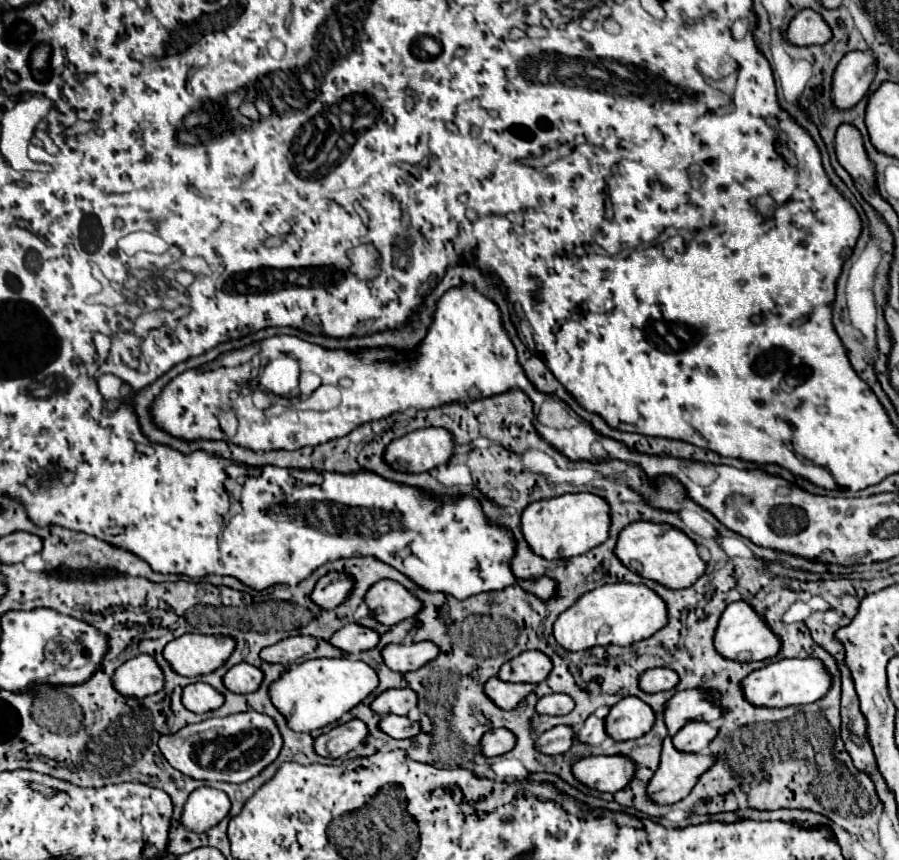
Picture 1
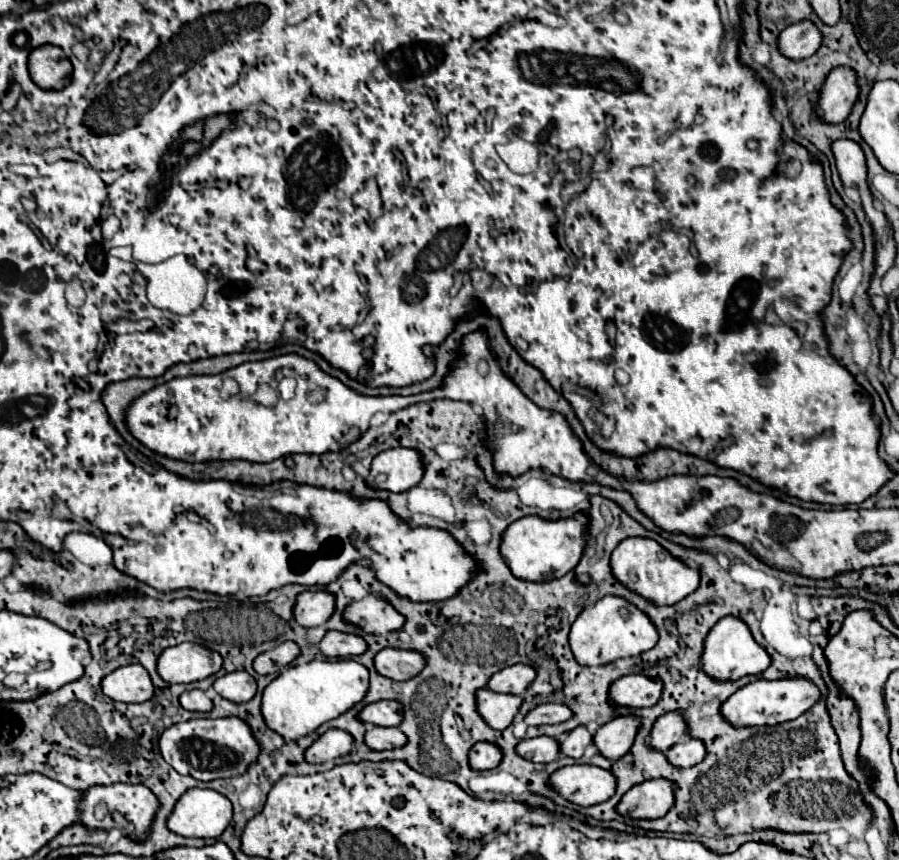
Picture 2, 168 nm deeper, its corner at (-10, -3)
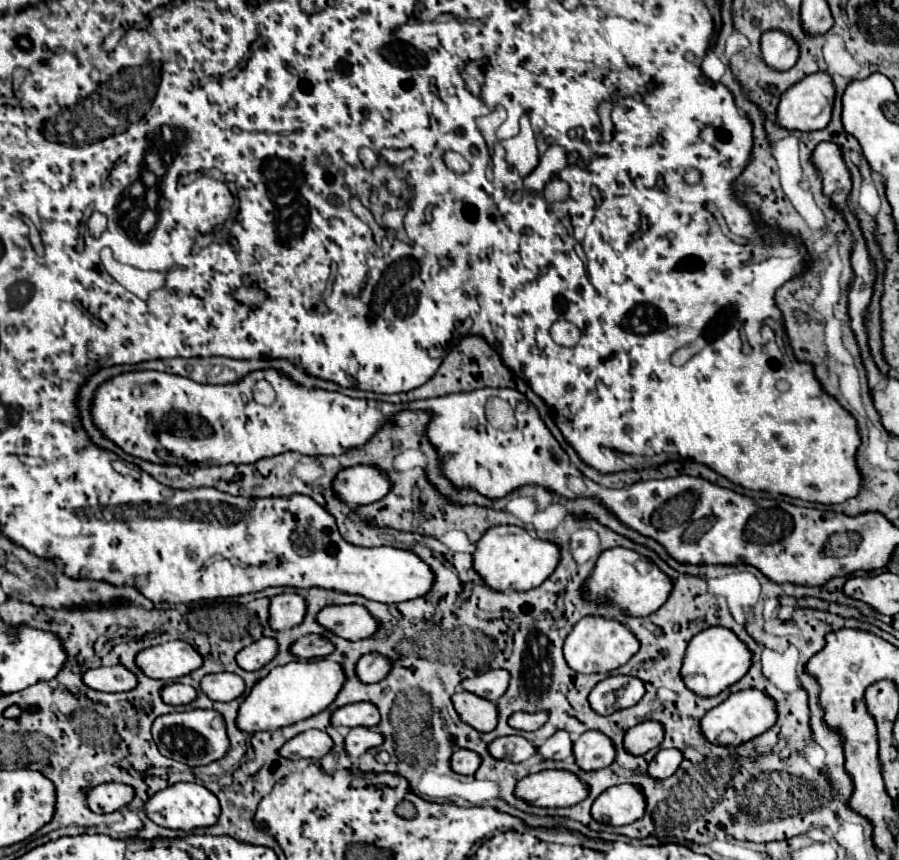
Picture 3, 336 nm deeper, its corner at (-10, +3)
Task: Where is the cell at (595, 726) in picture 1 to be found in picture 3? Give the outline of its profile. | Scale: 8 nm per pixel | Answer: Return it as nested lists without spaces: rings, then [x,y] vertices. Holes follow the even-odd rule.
[[[560,730],[554,736],[550,736],[542,746],[538,746],[536,754],[542,760],[564,760],[570,756],[570,746],[572,746],[570,734]]]

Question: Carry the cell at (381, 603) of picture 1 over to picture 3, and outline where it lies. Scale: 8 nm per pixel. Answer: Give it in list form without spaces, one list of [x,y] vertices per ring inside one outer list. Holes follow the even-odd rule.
[[[358,604],[326,606],[318,612],[316,622],[332,634],[350,642],[370,638],[378,628],[378,622],[370,616],[370,612]]]

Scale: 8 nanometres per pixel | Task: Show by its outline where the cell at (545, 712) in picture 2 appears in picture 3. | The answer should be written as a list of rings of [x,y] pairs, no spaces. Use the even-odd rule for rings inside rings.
[[[516,712],[508,718],[508,726],[516,728],[516,730],[524,730],[524,732],[534,732],[538,728],[544,726],[548,714],[546,712],[538,712],[538,714],[526,714],[526,712]]]

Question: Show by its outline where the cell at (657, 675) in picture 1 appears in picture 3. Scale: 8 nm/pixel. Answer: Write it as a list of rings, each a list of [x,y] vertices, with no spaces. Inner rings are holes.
[[[608,676],[606,680],[598,682],[592,688],[588,702],[596,714],[608,716],[614,714],[616,710],[634,706],[642,696],[644,696],[644,686],[638,678]]]

